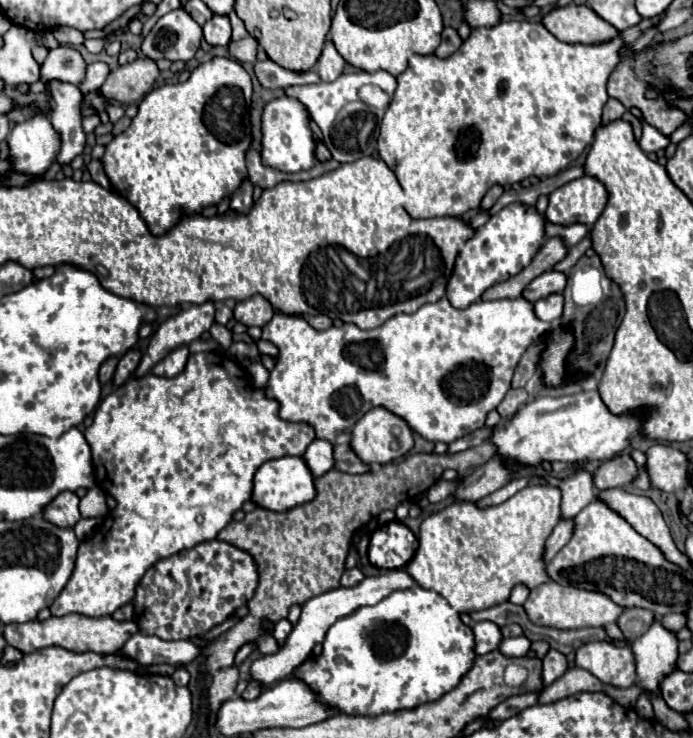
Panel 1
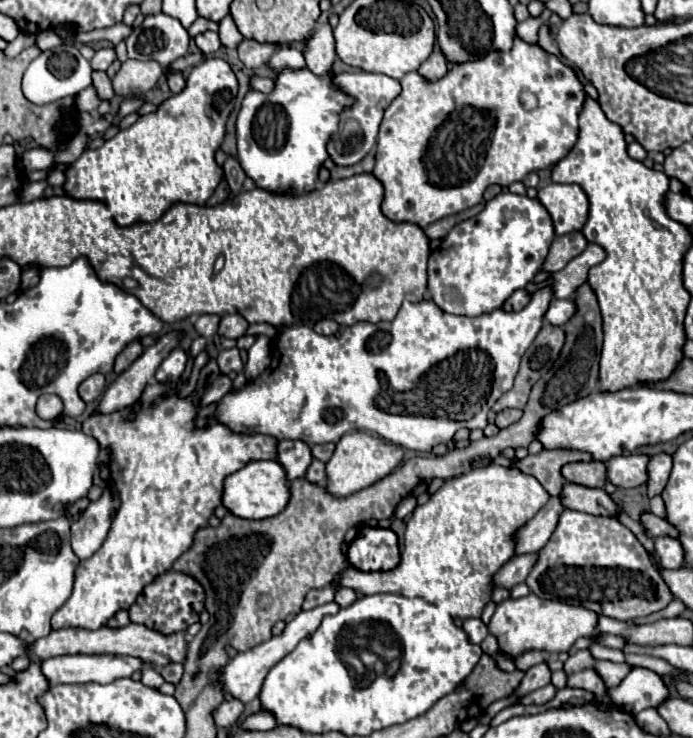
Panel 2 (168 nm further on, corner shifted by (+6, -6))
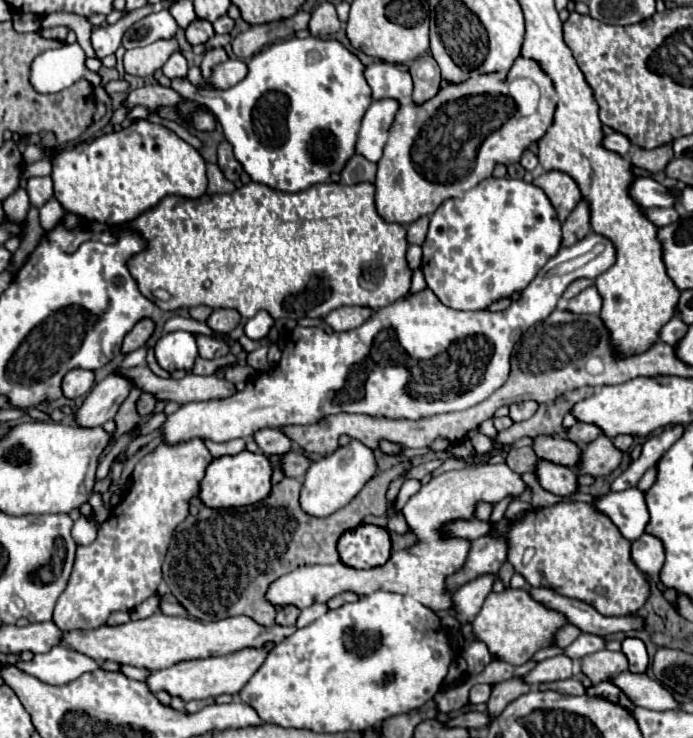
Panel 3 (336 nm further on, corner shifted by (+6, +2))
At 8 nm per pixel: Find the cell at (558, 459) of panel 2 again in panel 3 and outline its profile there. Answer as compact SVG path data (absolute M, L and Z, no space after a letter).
M576 423L574 427L568 429L566 439L574 441L574 443L578 443L578 445L588 445L588 443L592 443L598 435L600 435L598 427L590 427L588 423Z

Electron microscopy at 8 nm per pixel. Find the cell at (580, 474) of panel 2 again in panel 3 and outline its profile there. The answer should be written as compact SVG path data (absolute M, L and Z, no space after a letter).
M538 437L534 441L534 451L538 459L564 465L564 467L576 467L582 459L582 447L576 443L570 443L562 437Z

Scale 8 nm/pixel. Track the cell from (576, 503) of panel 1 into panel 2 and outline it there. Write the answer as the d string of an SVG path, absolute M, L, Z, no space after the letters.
M550 497L548 503L542 507L542 511L538 511L538 515L534 515L534 519L526 523L526 527L520 527L514 533L514 557L524 553L536 553L538 549L542 549L550 539L562 511L564 507L560 499Z

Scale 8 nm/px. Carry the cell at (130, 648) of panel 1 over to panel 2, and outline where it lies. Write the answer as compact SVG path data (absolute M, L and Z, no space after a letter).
M60 655L54 659L42 659L40 671L48 685L76 685L76 683L112 683L120 677L130 677L134 671L142 671L144 663L128 655Z

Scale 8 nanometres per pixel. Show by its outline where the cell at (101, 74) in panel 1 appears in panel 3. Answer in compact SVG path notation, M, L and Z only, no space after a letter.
M162 1L160 5L148 5L148 7L136 9L136 11L128 13L126 17L122 17L122 19L120 19L118 23L114 23L114 25L102 25L102 27L94 29L94 31L92 31L92 47L94 47L96 55L98 55L98 59L104 59L104 57L116 53L116 49L118 49L120 43L122 43L124 33L126 33L138 19L142 19L144 15L148 15L148 13L152 13L152 11L158 11L158 9L166 7L166 3L168 3L168 1Z

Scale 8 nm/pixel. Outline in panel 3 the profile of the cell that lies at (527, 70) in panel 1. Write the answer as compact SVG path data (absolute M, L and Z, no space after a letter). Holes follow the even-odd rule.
M520 55L516 61L514 61L514 65L510 67L510 71L508 71L508 75L506 75L506 77L502 77L500 73L482 73L482 75L476 75L476 73L472 73L472 75L470 75L466 81L462 81L462 83L446 83L446 85L444 85L444 87L442 87L442 89L440 89L440 91L438 91L438 93L432 97L432 99L428 99L428 101L424 101L424 103L412 103L412 101L410 101L408 105L400 103L400 107L398 107L398 113L396 113L396 117L394 117L394 123L392 123L392 127L390 127L390 135L388 135L388 143L386 143L386 147L384 147L384 155L382 155L382 159L378 161L378 171L376 171L376 209L378 209L380 217L382 217L384 221L388 221L388 223L402 223L402 225L408 225L408 223L412 223L412 221L416 221L416 219L420 219L420 217L424 217L424 215L432 215L432 213L434 213L434 211L436 211L436 209L438 209L438 207L440 207L440 205L442 205L446 199L460 199L462 195L466 195L466 191L470 191L472 187L476 187L476 185L478 185L482 179L490 177L490 175L492 175L492 169L494 169L496 165L506 165L506 167L508 167L508 165L512 165L512 163L518 163L518 161L520 161L520 157L524 155L524 151L528 151L528 149L530 149L530 145L538 143L538 141L540 141L540 139L546 135L548 127L554 123L554 111L556 111L556 103L558 103L558 101L556 101L556 91L554 91L554 83L552 83L550 75L548 75L548 73L546 73L546 71L544 71L540 65L538 65L538 61L534 61L534 59L528 59L528 57L522 57L522 55ZM516 77L528 77L528 79L536 81L536 83L538 83L538 87L540 87L540 105L538 105L538 111L536 111L536 113L532 113L532 115L526 115L526 117L524 117L524 115L520 115L518 111L514 111L514 105L512 105L512 103L506 103L506 101L510 101L510 95L508 95L508 83L510 83L512 79L516 79Z

